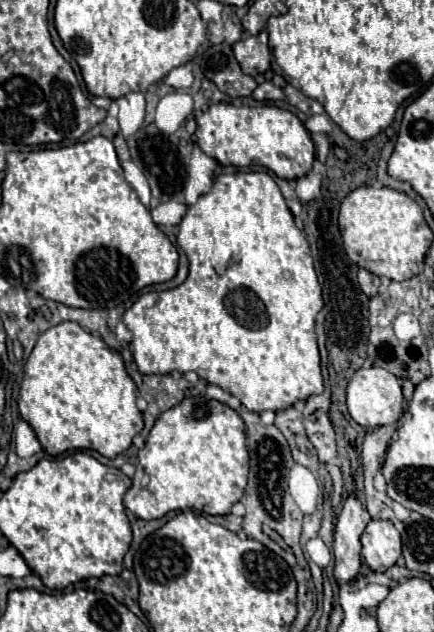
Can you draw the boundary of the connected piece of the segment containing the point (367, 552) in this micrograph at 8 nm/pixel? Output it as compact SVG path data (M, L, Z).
M370 520L360 536L360 542L362 558L374 572L388 570L402 554L400 532L390 520Z

